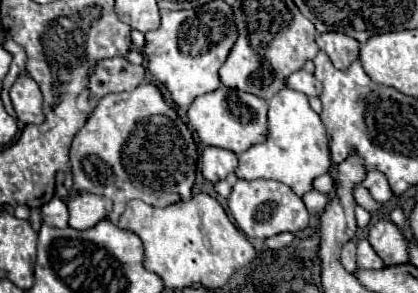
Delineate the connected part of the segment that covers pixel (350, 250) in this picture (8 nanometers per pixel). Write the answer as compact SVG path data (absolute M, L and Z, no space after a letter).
M350 240L342 246L342 258L340 258L342 266L348 270L348 272L356 272L356 242Z

